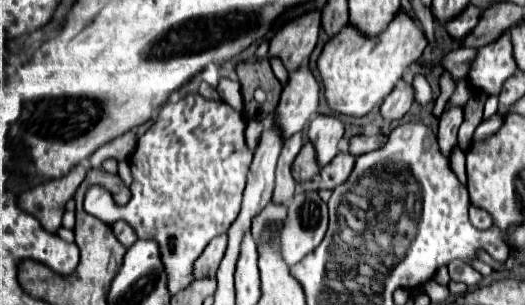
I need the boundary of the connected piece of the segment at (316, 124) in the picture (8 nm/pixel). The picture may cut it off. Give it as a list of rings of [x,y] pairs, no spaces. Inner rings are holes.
[[[315,116],[309,126],[309,140],[315,146],[319,166],[327,166],[337,154],[337,144],[343,138],[343,122],[331,116]]]

